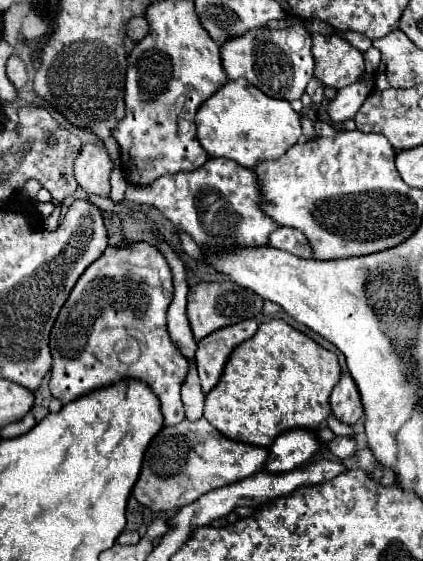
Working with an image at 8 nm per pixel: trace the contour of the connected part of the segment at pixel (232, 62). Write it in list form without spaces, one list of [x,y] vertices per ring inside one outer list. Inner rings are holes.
[[[287,18],[287,26],[283,30],[263,28],[251,30],[241,38],[233,38],[229,46],[221,46],[221,60],[229,80],[245,78],[267,96],[283,98],[287,102],[301,98],[307,82],[313,78],[311,34],[299,18]]]

